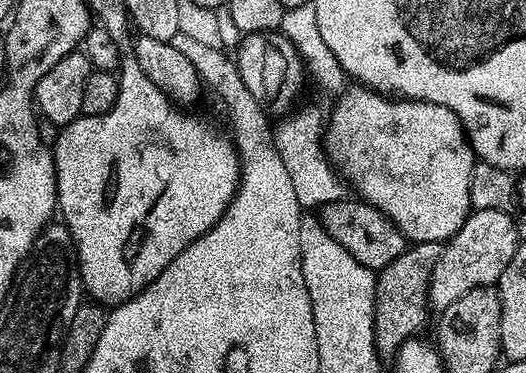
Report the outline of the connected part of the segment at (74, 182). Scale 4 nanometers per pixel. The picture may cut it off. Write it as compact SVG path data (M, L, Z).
M127 62L127 66L119 66L117 77L119 95L115 101L115 107L108 114L80 116L74 122L62 127L57 144L53 148L57 210L60 215L63 213L62 225L67 227L72 240L75 241L75 257L82 289L86 293L88 290L91 293L88 295L94 301L107 308L114 308L123 302L128 302L134 294L139 294L149 284L153 284L153 280L157 280L157 276L161 276L161 272L165 272L165 268L169 268L169 264L173 264L173 260L177 260L177 256L181 256L181 252L185 252L189 244L196 242L201 235L209 232L209 228L218 224L219 217L227 211L227 205L231 203L231 197L234 196L235 189L239 186L241 165L234 145L229 144L228 135L218 134L213 127L206 126L205 123L198 122L197 119L190 118L187 114L182 114L179 111L182 109L166 94L163 94L161 88L157 88L153 80L149 80L149 76L145 76L138 62Z

